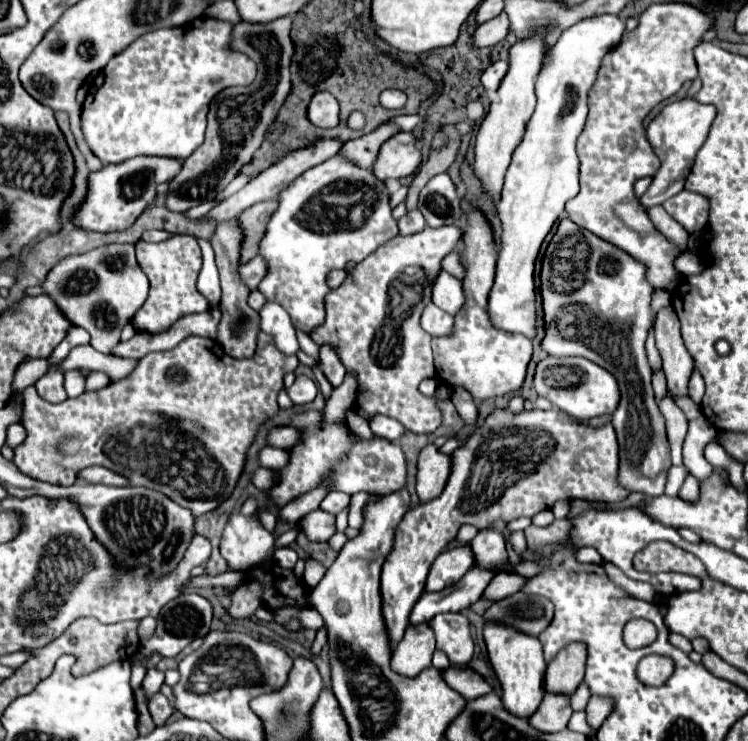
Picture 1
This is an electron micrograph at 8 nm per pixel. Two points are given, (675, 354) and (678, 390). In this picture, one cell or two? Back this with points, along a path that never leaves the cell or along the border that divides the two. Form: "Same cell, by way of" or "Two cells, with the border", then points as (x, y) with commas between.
Same cell, by way of (680, 389)

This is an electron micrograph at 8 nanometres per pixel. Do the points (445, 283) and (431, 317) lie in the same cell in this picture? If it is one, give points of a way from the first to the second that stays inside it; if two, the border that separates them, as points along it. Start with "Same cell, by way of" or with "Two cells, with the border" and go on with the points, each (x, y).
Two cells, with the border (431, 301), (434, 304), (436, 304), (438, 308), (441, 308), (444, 312), (448, 312), (448, 314), (451, 314), (454, 317)

